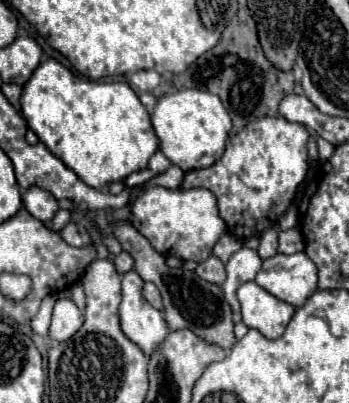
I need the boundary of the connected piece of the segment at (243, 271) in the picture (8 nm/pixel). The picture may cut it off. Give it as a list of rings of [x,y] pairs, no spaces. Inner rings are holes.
[[[242,247],[240,251],[236,251],[230,261],[226,263],[226,281],[222,283],[222,291],[224,291],[224,297],[228,299],[232,311],[240,311],[240,303],[236,299],[236,291],[242,283],[246,281],[254,281],[256,273],[260,271],[262,267],[262,259],[260,255],[254,251],[254,249],[248,249],[248,247]]]

